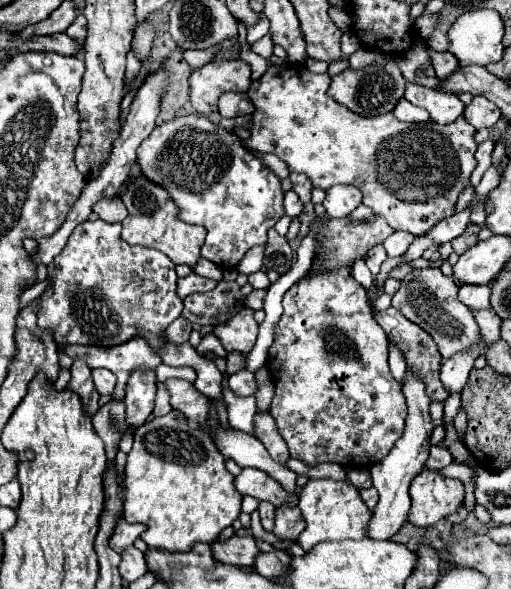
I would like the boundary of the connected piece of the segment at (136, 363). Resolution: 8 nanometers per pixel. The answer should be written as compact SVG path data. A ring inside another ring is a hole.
M137 336L127 344L113 348L97 348L97 346L65 346L65 354L73 360L83 360L89 368L107 368L117 376L117 386L113 392L113 400L125 398L125 386L129 374L145 368L154 370L162 363L161 357L151 349L147 340Z

